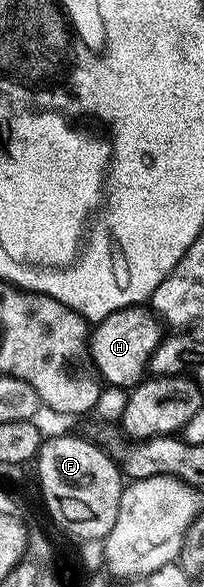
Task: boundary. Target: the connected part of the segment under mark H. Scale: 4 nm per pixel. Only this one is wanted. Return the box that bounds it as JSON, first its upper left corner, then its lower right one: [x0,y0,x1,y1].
[89,306,165,390]

